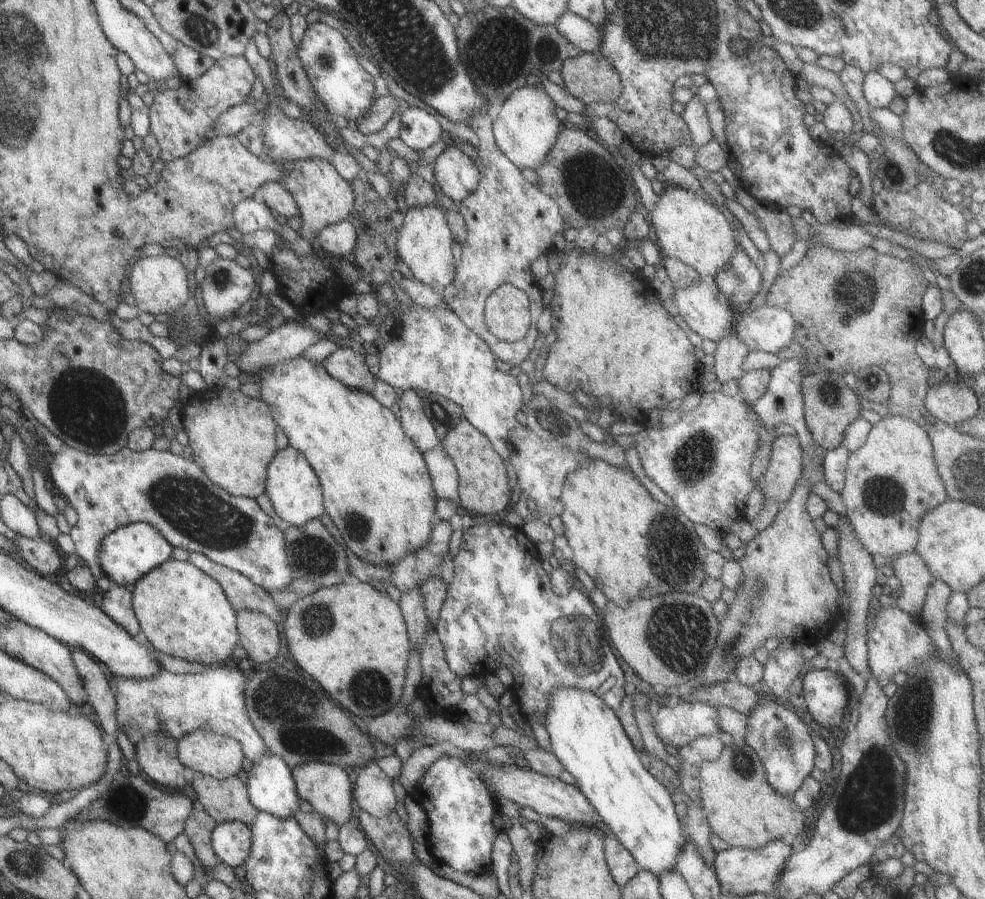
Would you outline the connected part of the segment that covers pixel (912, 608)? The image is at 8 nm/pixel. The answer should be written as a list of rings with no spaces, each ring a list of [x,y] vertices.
[[[904,552],[892,558],[885,558],[885,561],[892,567],[894,576],[902,584],[902,592],[900,596],[895,597],[893,606],[910,615],[917,615],[935,578],[932,578],[922,558],[915,552]]]

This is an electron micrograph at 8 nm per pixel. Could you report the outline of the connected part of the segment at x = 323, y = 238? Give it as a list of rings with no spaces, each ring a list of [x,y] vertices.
[[[348,219],[328,224],[318,231],[318,242],[321,248],[334,257],[348,258],[356,246],[357,238],[358,232]]]

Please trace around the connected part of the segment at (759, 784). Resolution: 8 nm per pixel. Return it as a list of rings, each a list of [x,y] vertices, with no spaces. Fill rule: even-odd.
[[[745,739],[724,745],[718,760],[700,764],[697,778],[700,780],[698,794],[711,832],[729,847],[757,849],[773,840],[783,840],[791,845],[797,838],[805,838],[806,818],[802,810],[792,804],[792,795],[780,796],[770,788],[762,760]]]

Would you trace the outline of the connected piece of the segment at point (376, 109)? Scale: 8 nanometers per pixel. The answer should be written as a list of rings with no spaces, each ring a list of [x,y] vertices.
[[[393,95],[377,96],[370,110],[356,122],[357,129],[365,135],[382,130],[390,122],[392,113],[401,110],[400,105],[400,98]]]

